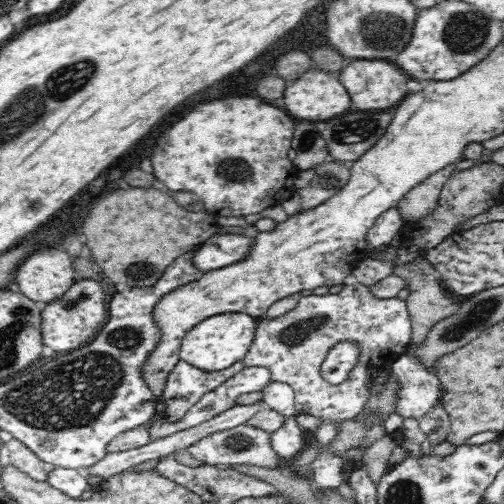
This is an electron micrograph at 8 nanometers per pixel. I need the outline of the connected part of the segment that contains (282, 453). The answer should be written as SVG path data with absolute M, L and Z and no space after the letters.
M294 417L287 418L281 428L278 428L270 436L273 450L285 461L297 458L309 445L303 438L302 430Z

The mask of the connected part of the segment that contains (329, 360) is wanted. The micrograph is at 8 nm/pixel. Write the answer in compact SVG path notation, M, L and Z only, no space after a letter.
M344 340L332 346L328 350L322 366L320 375L328 383L338 385L344 382L349 372L357 365L360 356L360 349L352 341Z

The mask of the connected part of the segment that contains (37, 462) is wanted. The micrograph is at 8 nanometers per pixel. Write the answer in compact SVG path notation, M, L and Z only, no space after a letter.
M14 437L5 443L2 451L3 458L34 480L46 482L50 472L55 469L54 465L40 460L34 452Z

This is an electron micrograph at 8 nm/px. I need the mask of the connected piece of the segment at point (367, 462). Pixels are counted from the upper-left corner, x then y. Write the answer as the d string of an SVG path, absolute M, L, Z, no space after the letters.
M386 434L370 448L366 449L362 457L362 467L366 469L374 485L378 485L384 473L387 472L387 463L391 459L393 450L399 445L392 439L391 434Z

